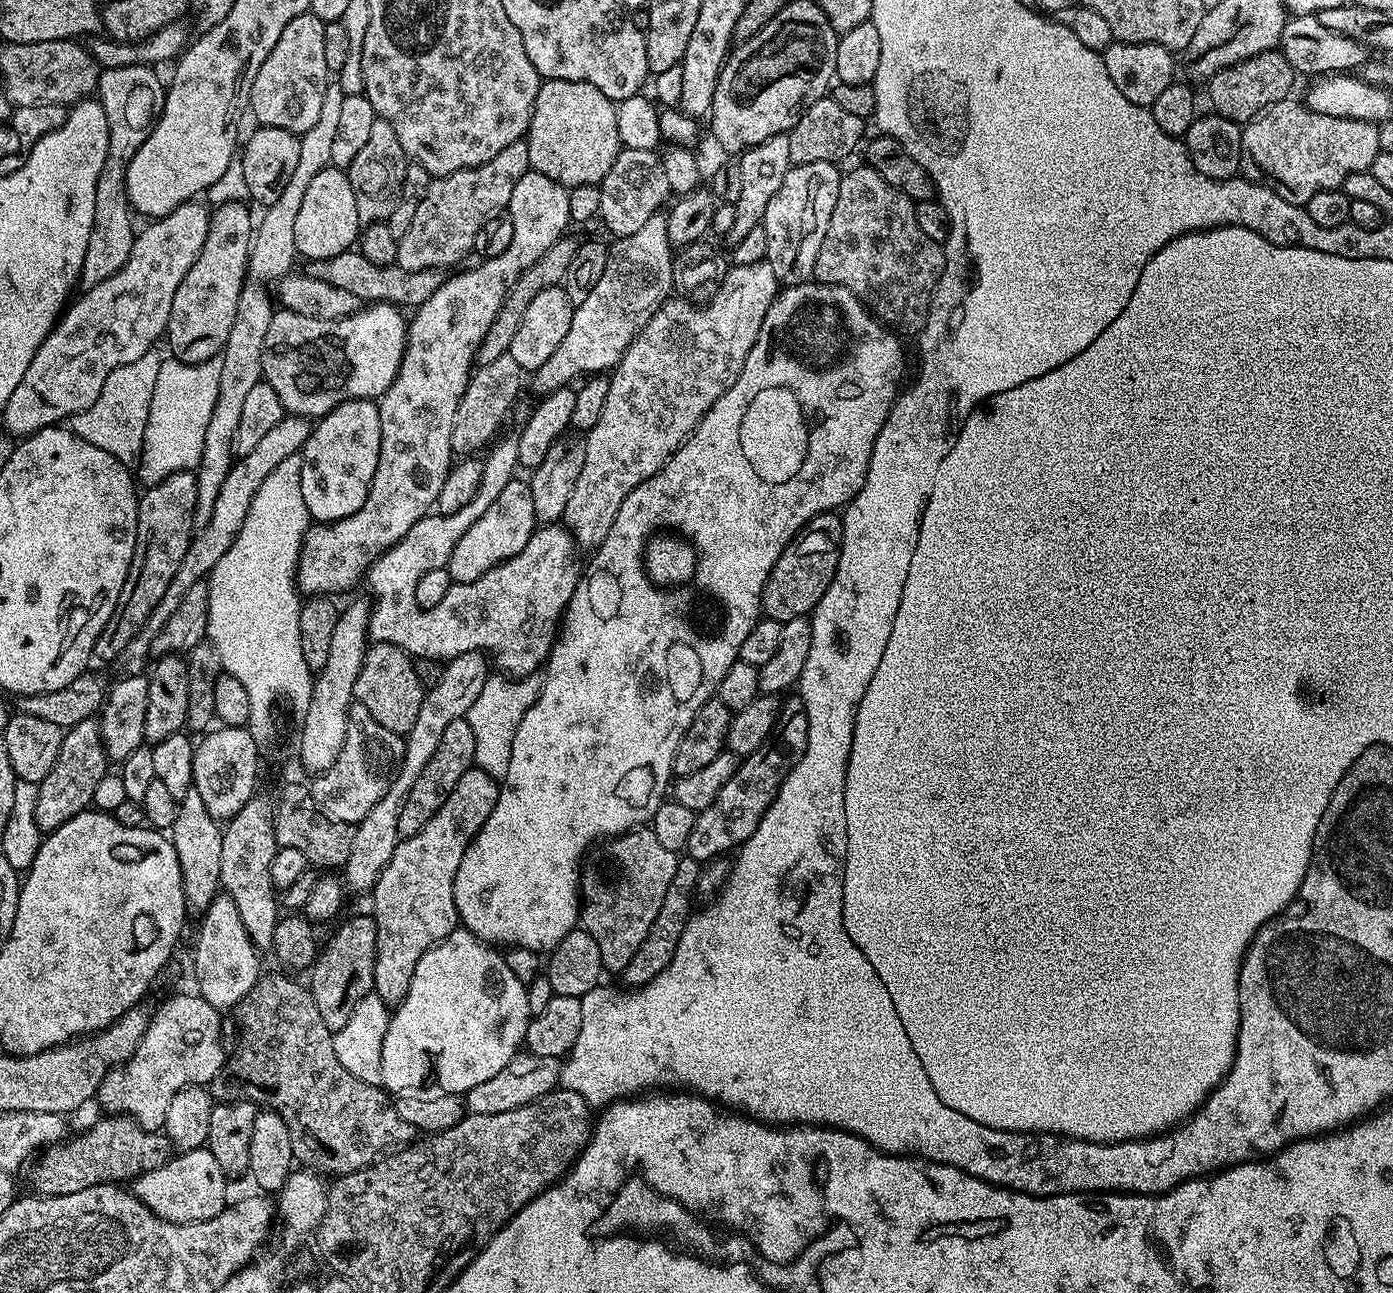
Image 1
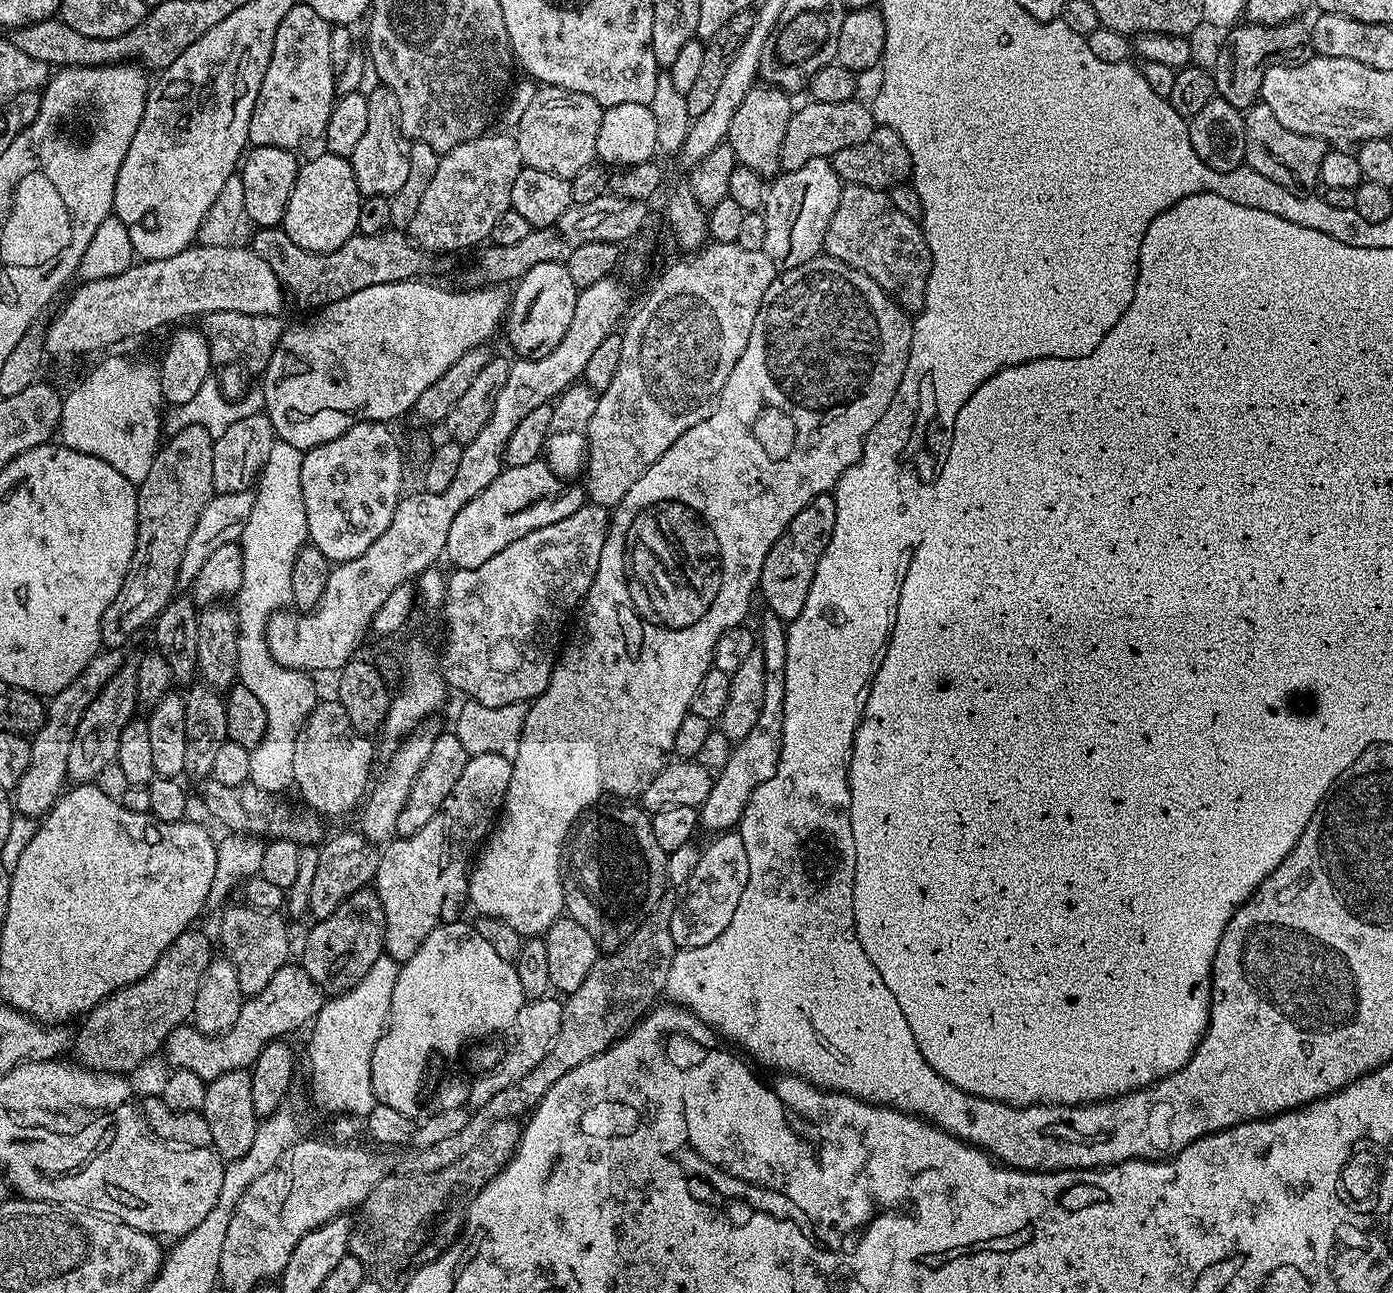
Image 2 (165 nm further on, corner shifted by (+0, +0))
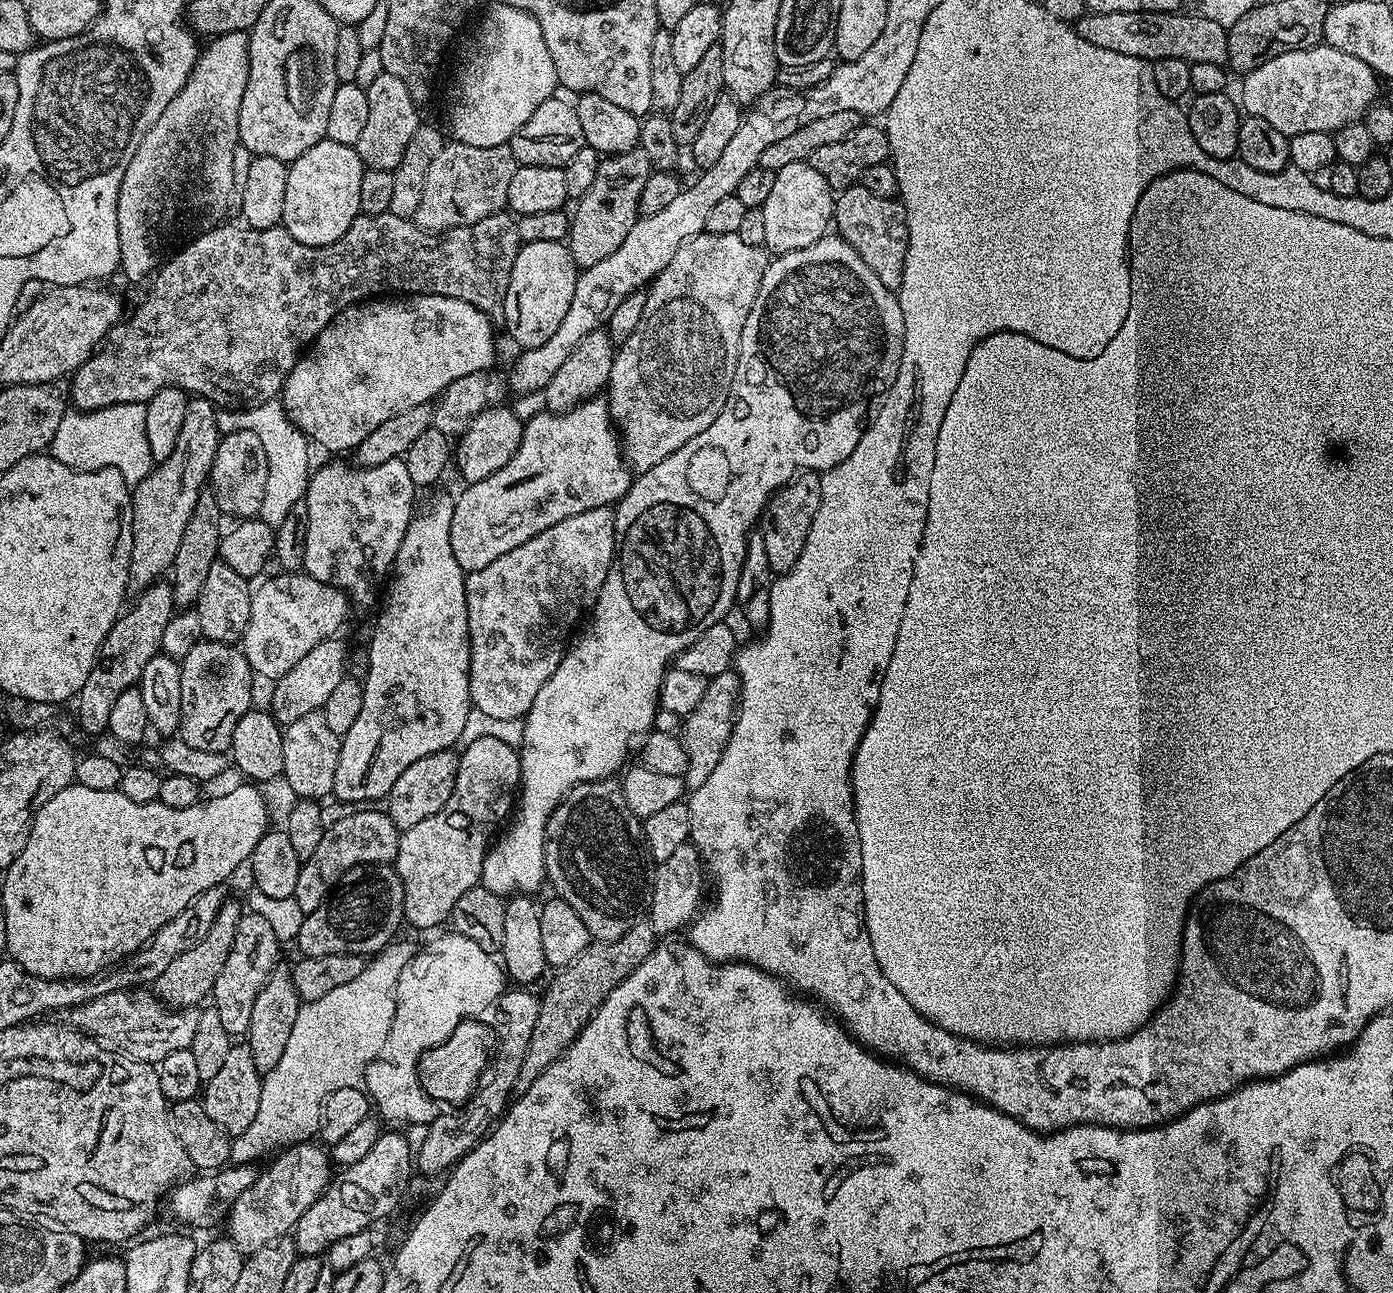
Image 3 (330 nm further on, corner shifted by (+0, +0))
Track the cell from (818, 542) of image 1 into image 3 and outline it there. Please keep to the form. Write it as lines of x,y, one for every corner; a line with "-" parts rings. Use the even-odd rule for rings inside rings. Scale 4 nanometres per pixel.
801,472
788,484
783,484
768,499
768,504
758,521
758,531
762,534
762,542
766,542
766,555
770,558
773,573
789,572
798,562
802,554
802,546
806,546
806,538
810,534
810,526
814,514
818,514
818,506
822,502
822,482
819,472

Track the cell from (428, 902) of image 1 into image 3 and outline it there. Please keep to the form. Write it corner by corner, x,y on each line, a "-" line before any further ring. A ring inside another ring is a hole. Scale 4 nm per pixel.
478,738
478,742
463,745
459,757
460,769
446,806
442,806
438,814
430,814
430,818
418,822
418,826
403,829
400,834
394,867
398,878
402,878
405,921
416,928
436,928
443,920
445,923
452,915
454,902
458,902
466,890
480,884
482,862
493,839
492,831
509,819
520,787
520,753
513,745
498,742
498,738

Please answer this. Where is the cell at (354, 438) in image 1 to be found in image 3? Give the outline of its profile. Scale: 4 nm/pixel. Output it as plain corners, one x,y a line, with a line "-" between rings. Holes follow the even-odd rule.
340,458
333,460
336,460
333,464
324,464
321,468
319,465
308,478
308,489
303,498
308,511
303,571
318,578
318,582
339,588
355,607
357,604
360,608
368,608
376,600
376,587
380,579
384,575
385,579
395,565
398,546
402,546
402,538
414,515
418,489
414,482
410,482
403,459
382,462
382,466
369,468
343,464

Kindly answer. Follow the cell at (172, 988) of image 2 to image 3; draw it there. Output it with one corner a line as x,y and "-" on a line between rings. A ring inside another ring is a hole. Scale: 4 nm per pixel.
232,898
225,899
219,914
214,918
214,926
210,926
206,938
202,938
198,946
190,946
190,950
186,950
182,958
174,958
169,968
158,975
154,983
157,992
155,995
169,1008
195,1009
211,997
214,982
218,982
218,974
222,974
222,965
230,954
230,946
234,946
234,930
238,930
241,915
239,902

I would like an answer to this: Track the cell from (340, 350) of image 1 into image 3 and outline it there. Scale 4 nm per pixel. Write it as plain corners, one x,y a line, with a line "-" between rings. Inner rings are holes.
408,294
403,298
369,298
359,304
351,304
350,307
343,308
317,334
307,351
301,355
294,370
290,370
282,393
284,412
290,418
290,422
294,422
294,426
298,426
298,430
302,430
313,445
321,444
322,447
336,452
332,454
344,454
340,452
346,451
347,448
348,451
355,450
362,442
362,438
366,438
366,434
371,434
377,426
382,426
382,422
394,418
394,414
402,414
402,410
410,410
410,406
422,406
435,401
436,397
446,390
446,386
450,386
450,382
454,382
466,374
487,373
492,359
496,356
496,336
492,333
492,324
493,321
482,310
478,310
478,306
474,306
470,302
462,302
462,298

